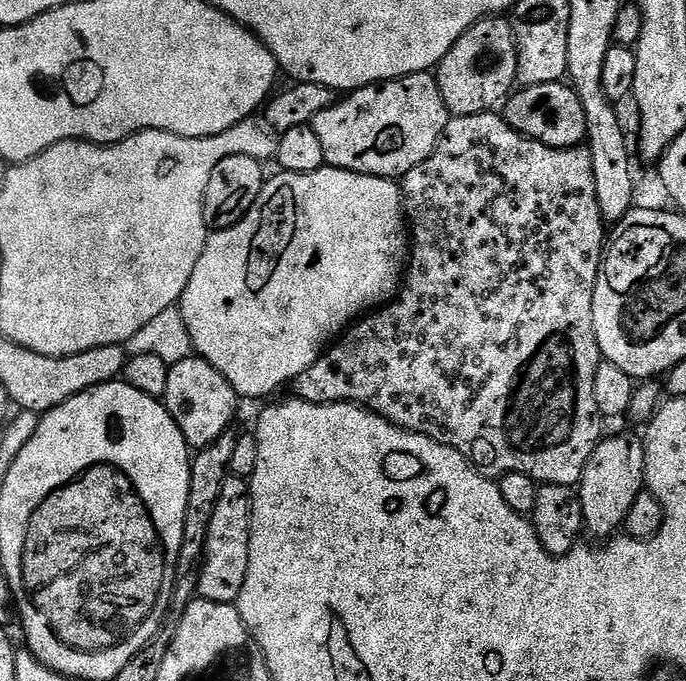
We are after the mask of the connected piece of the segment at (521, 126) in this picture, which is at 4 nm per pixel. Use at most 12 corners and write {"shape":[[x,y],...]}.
{"shape":[[564,82],[521,87],[502,105],[515,132],[551,148],[588,138]]}

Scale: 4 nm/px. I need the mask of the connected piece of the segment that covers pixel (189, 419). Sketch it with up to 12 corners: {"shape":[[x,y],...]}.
{"shape":[[193,354],[162,403],[189,449],[233,426],[234,386]]}

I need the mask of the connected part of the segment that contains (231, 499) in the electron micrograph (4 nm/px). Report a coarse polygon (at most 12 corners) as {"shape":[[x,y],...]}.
{"shape":[[228,475],[210,518],[199,599],[235,604],[250,566],[252,494]]}

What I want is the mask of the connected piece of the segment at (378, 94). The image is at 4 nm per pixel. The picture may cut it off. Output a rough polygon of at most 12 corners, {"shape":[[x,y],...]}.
{"shape":[[432,72],[367,84],[311,123],[329,168],[403,178],[450,113]]}

